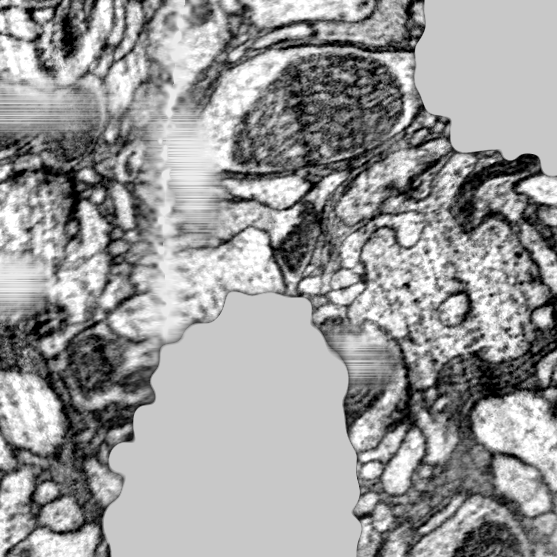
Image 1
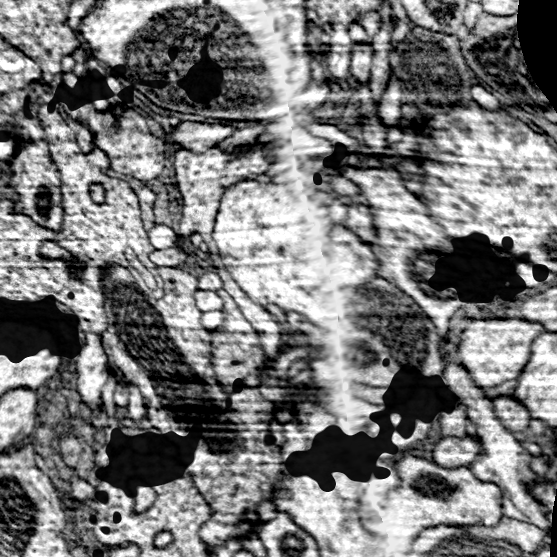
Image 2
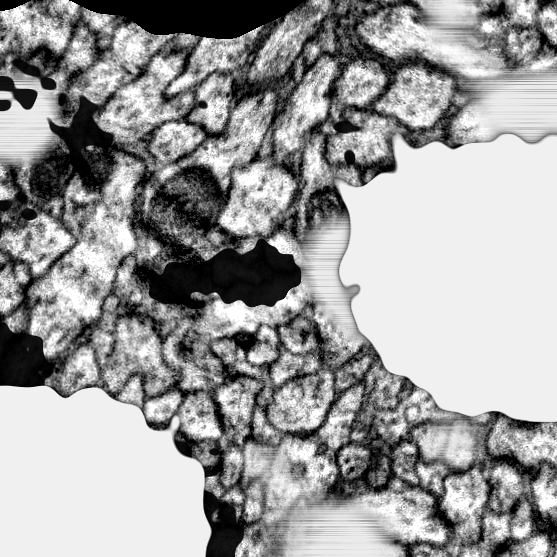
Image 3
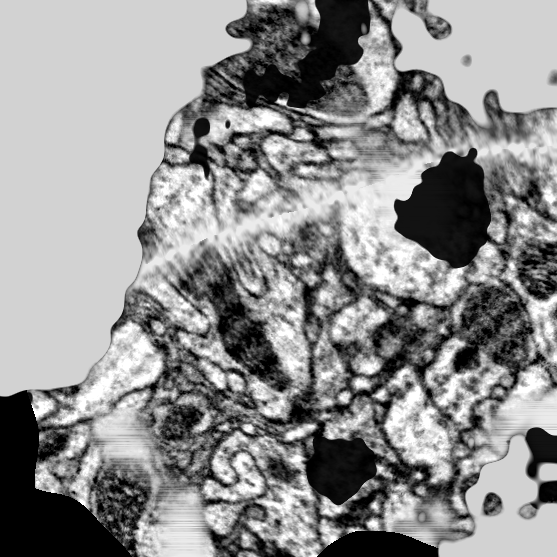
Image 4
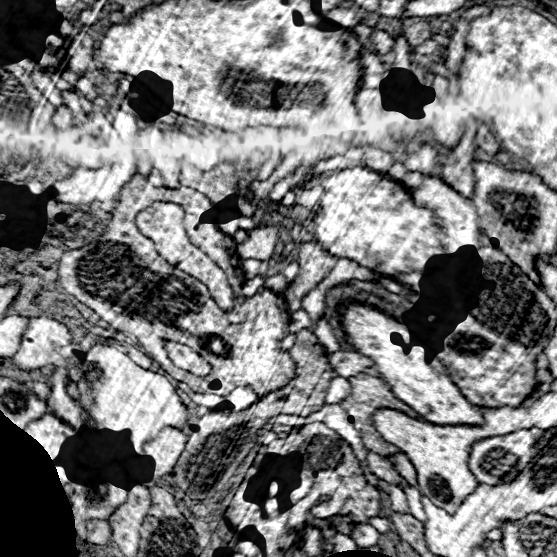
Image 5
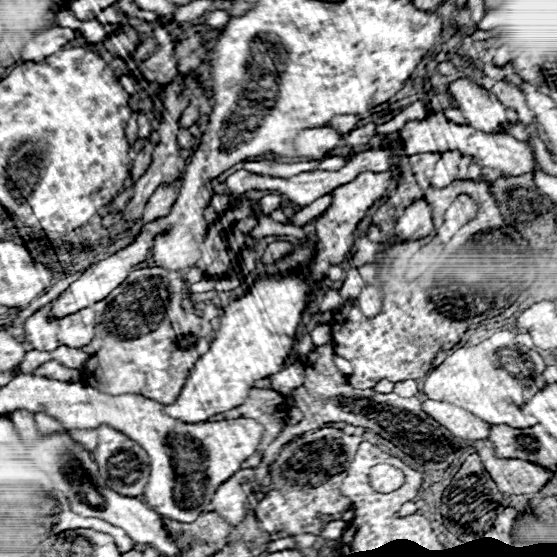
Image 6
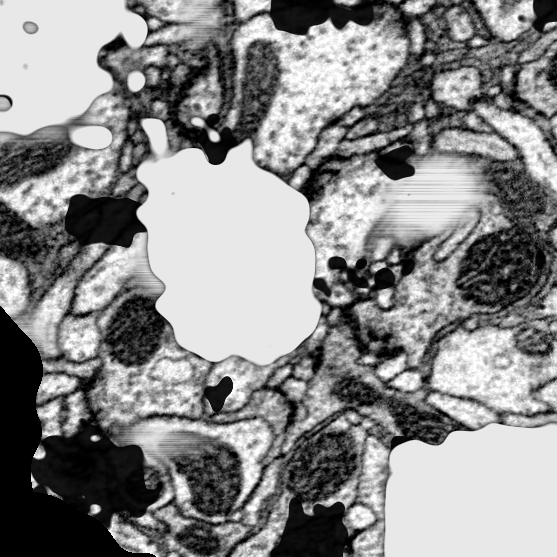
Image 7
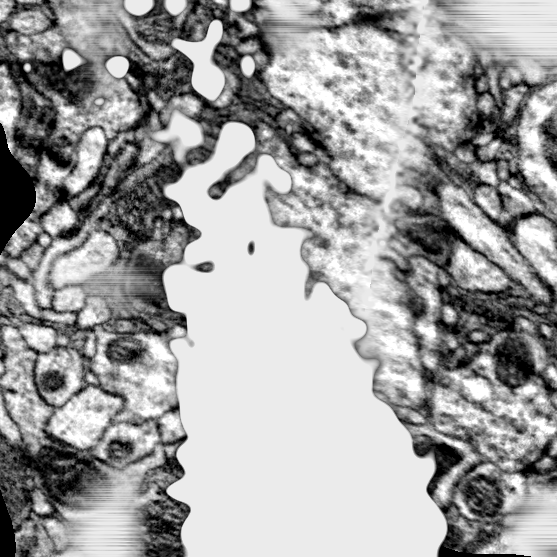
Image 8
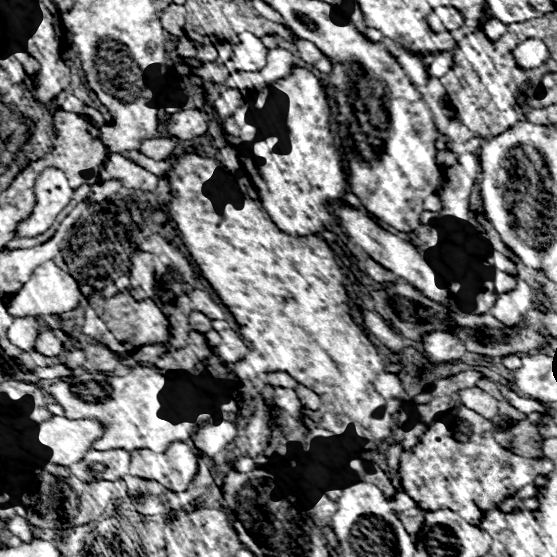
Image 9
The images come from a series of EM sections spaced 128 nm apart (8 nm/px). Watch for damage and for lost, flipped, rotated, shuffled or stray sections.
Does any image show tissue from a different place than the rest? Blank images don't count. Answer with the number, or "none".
3

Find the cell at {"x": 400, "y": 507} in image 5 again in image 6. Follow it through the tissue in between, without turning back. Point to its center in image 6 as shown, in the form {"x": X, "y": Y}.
{"x": 229, "y": 499}

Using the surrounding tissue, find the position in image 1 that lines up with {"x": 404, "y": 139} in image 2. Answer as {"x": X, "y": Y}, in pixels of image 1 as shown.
{"x": 89, "y": 195}

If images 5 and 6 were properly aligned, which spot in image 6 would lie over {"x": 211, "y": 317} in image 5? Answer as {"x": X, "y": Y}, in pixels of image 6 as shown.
{"x": 408, "y": 310}

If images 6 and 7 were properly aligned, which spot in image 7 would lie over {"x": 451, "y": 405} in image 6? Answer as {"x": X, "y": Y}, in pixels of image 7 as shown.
{"x": 476, "y": 400}

